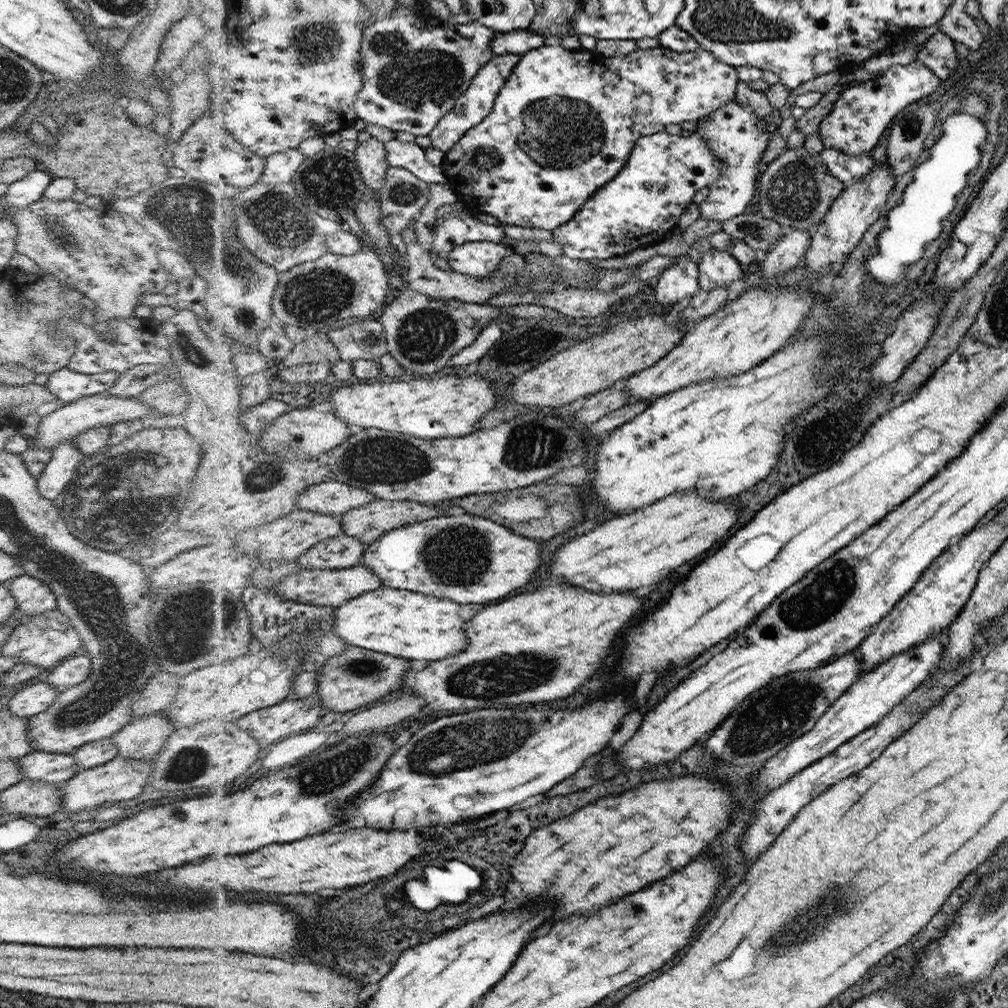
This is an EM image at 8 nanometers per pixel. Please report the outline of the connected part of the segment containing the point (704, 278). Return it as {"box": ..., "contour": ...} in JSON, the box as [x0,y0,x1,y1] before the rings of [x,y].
{"box":[697,248,745,290],"contour":[[[712,248],[701,254],[701,259],[697,261],[700,268],[700,290],[710,290],[711,288],[718,288],[722,286],[732,286],[736,282],[745,277],[742,276],[742,270],[740,270],[740,264],[725,252],[721,252],[715,248]]]}

